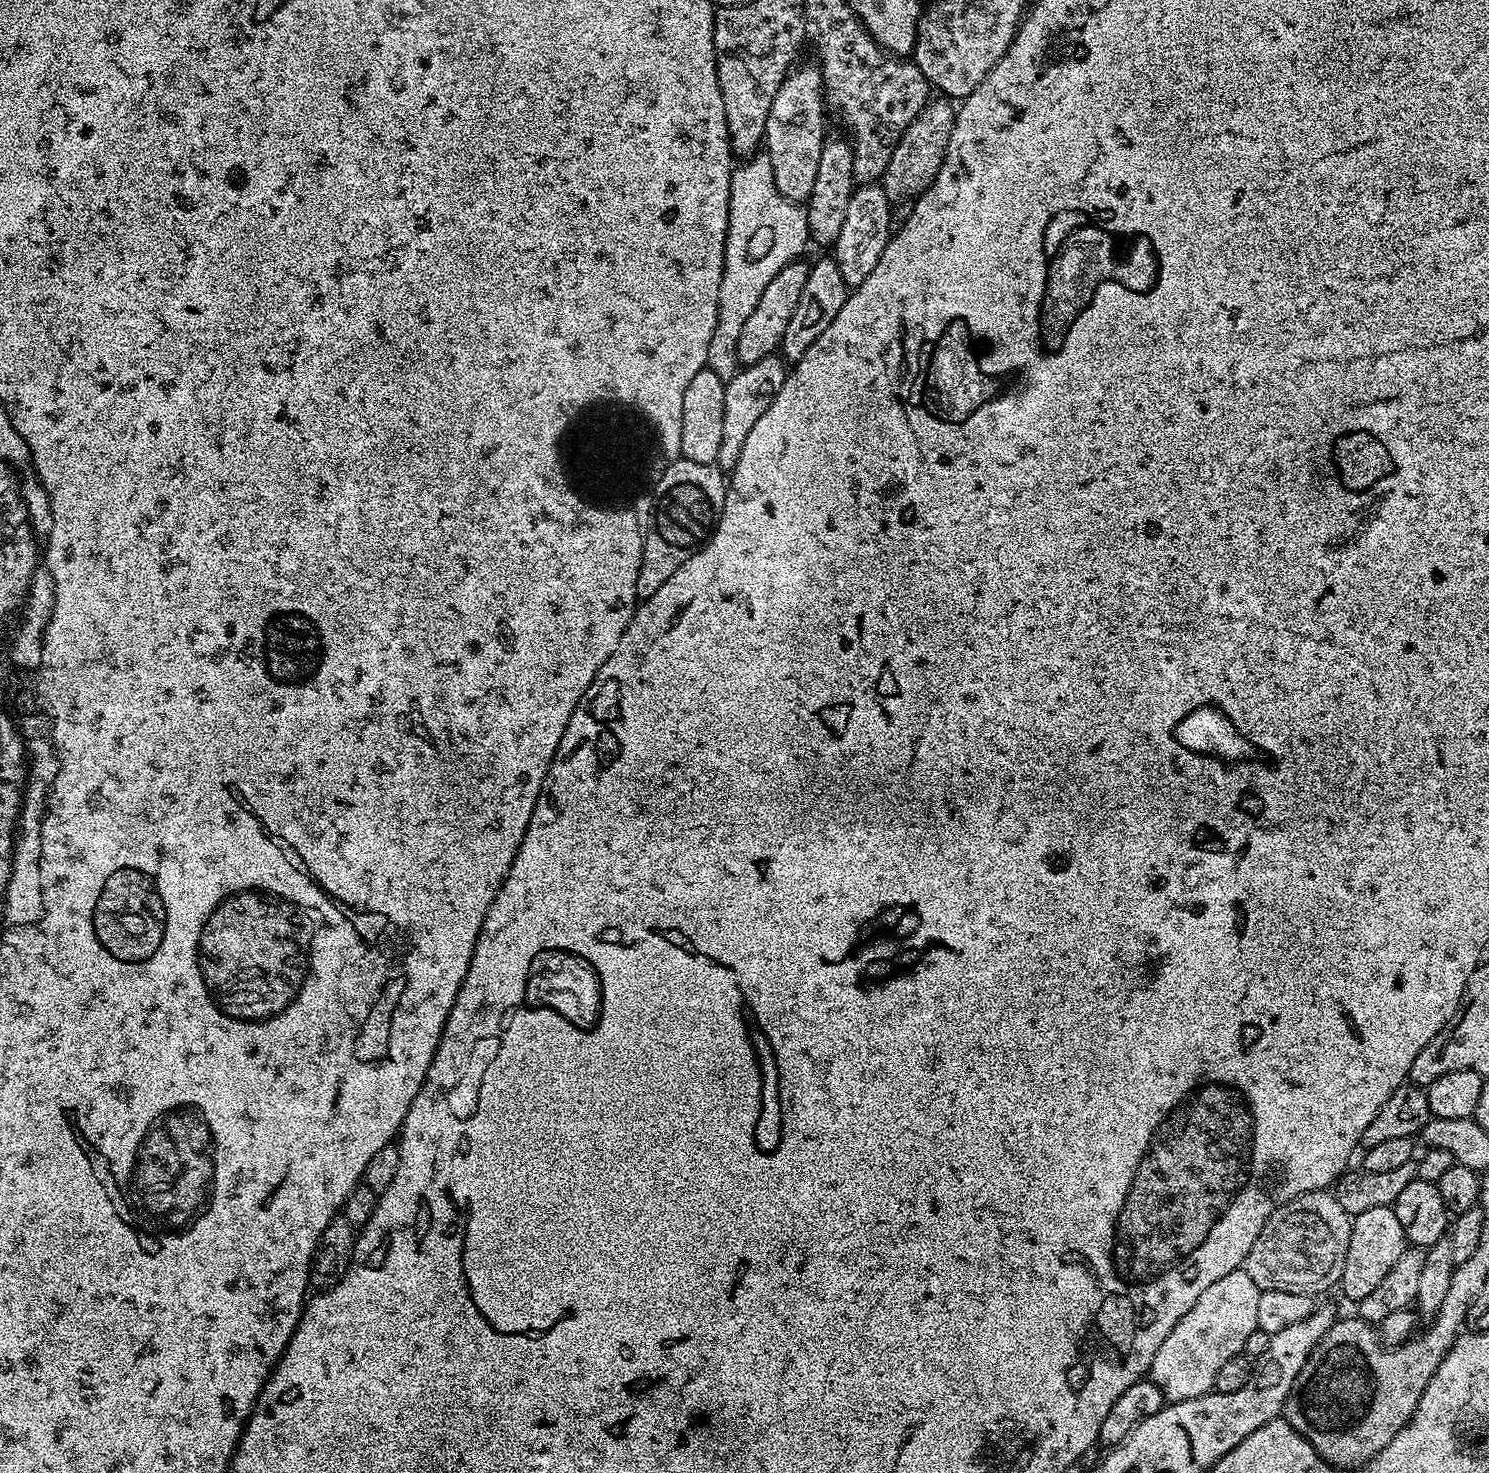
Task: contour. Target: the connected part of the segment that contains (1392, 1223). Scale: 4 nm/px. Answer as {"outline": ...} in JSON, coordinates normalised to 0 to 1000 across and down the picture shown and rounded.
{"outline":[[[937,819],[917,821],[915,824],[908,826],[907,835],[907,846],[904,849],[904,857],[901,859],[901,868],[899,876],[903,876],[903,880],[908,884],[913,884],[921,878],[928,868],[934,865],[934,862],[942,854],[943,848],[946,847],[946,842],[942,835],[942,830],[939,830]]]}

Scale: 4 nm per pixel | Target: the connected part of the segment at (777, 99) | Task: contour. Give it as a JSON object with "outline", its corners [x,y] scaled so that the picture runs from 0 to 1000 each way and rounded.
{"outline":[[[547,43],[539,43],[533,45],[522,64],[520,64],[512,96],[520,115],[520,126],[522,126],[522,132],[533,137],[542,137],[544,134],[547,120],[549,119],[549,107],[552,107],[552,99],[555,94],[553,52]]]}

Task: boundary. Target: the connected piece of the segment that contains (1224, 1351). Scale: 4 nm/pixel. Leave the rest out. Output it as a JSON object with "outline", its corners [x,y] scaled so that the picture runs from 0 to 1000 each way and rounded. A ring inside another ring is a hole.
{"outline":[[[835,860],[830,861],[823,868],[818,868],[810,876],[807,876],[807,881],[783,906],[783,911],[778,914],[778,919],[775,919],[775,923],[772,929],[772,936],[780,944],[782,951],[799,950],[809,948],[815,943],[815,936],[818,936],[818,929],[824,923],[833,920],[837,914],[837,908],[842,906],[845,897],[845,881],[848,875],[839,868],[839,865],[835,864]]]}

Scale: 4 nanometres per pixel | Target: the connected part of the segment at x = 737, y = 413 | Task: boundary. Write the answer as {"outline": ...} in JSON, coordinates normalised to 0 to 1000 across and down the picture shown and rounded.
{"outline":[[[519,240],[514,243],[509,243],[509,246],[499,248],[493,257],[490,257],[486,261],[487,273],[485,279],[485,300],[482,305],[480,316],[484,319],[491,319],[500,305],[501,295],[506,292],[506,289],[520,273],[521,266],[525,265],[527,257],[529,256],[530,248],[526,242]]]}

